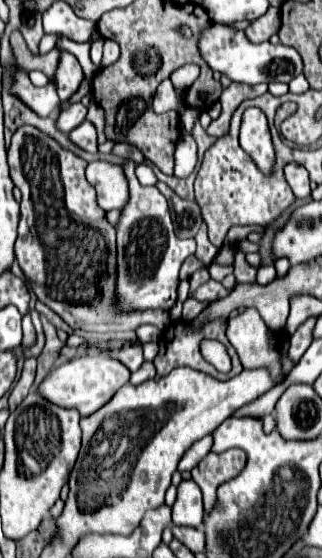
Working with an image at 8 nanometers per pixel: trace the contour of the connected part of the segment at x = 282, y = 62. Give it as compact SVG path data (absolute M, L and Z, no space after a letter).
M211 22L207 28L199 34L199 54L207 62L207 66L213 72L221 72L231 82L239 84L269 84L269 82L291 82L297 74L301 74L301 56L295 48L283 46L283 44L253 44L249 38L245 38L243 30L237 30L227 24L215 24Z

